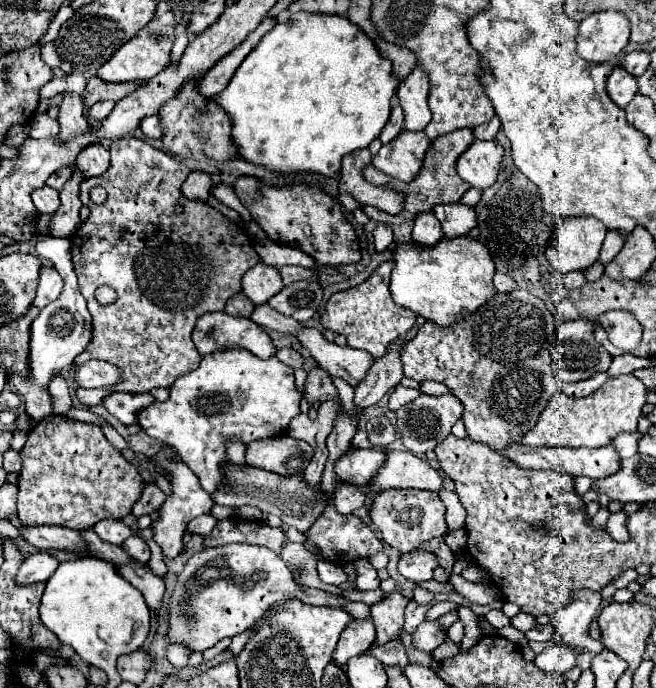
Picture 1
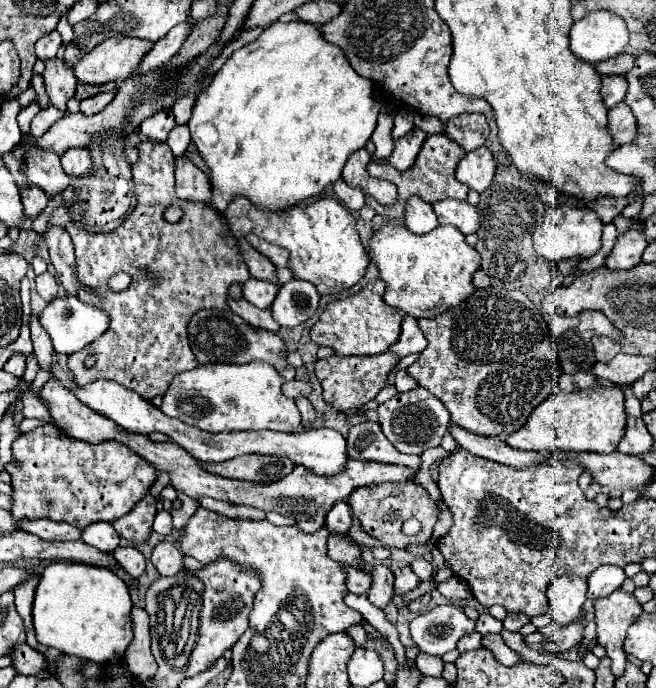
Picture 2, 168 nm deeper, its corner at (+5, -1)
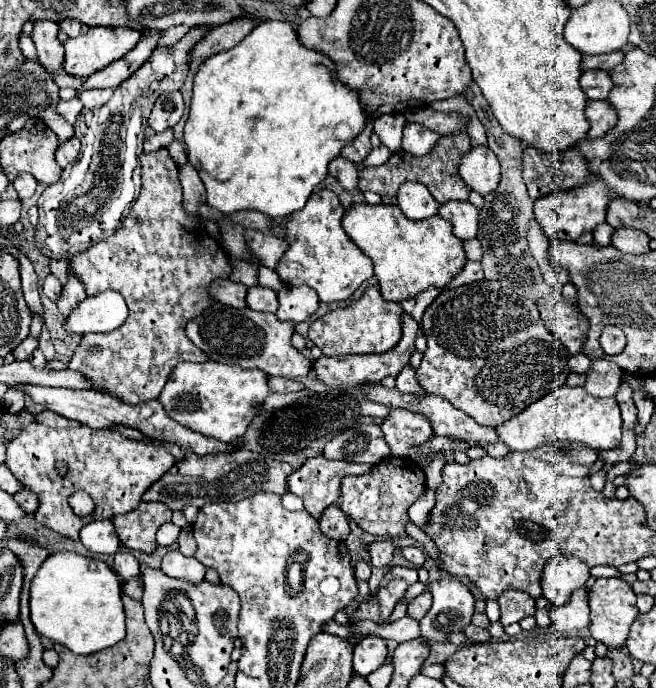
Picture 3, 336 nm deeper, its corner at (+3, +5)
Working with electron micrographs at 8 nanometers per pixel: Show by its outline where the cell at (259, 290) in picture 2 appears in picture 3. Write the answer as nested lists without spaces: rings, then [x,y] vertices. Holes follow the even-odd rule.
[[[264,286],[248,288],[246,302],[248,302],[248,308],[258,310],[258,312],[276,312],[276,306],[278,306],[276,292],[270,288],[264,288]]]

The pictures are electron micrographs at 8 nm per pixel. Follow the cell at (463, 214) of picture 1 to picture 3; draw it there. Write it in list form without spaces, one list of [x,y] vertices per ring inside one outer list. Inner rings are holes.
[[[458,200],[444,202],[440,206],[438,214],[454,226],[454,234],[458,238],[462,238],[462,240],[476,238],[476,230],[478,230],[478,208],[472,206],[470,202],[458,202]]]

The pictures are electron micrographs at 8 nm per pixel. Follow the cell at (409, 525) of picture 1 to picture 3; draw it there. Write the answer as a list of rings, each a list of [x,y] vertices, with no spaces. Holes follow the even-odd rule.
[[[388,458],[374,466],[372,472],[362,476],[348,476],[342,478],[342,494],[340,494],[340,508],[358,522],[362,530],[368,534],[380,536],[380,538],[404,538],[406,534],[406,522],[408,508],[420,500],[420,496],[426,492],[426,476],[422,468],[406,458]]]

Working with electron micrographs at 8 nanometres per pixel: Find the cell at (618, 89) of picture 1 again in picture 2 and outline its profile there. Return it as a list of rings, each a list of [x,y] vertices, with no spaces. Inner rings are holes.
[[[602,76],[600,94],[604,98],[606,108],[612,108],[618,102],[622,102],[626,96],[626,88],[628,88],[628,84],[626,84],[624,76]]]

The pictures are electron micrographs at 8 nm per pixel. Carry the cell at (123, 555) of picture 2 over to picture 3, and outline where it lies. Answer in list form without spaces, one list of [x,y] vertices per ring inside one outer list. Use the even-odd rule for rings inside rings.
[[[118,552],[114,556],[114,568],[122,576],[122,580],[130,580],[140,574],[140,564],[130,552]]]

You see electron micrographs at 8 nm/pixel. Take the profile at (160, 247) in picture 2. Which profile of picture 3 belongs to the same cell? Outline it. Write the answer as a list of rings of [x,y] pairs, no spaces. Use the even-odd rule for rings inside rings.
[[[160,148],[152,154],[140,154],[140,166],[142,166],[140,198],[134,202],[134,206],[132,206],[130,214],[124,218],[122,226],[108,240],[98,242],[70,258],[72,270],[76,274],[82,274],[87,296],[96,296],[104,290],[120,290],[120,294],[126,298],[130,314],[128,314],[125,323],[112,332],[82,336],[82,342],[78,344],[78,348],[68,364],[53,359],[48,360],[45,366],[55,370],[78,370],[86,378],[92,378],[92,382],[96,382],[96,386],[100,386],[102,390],[108,390],[110,394],[118,396],[120,400],[124,400],[128,404],[140,404],[140,402],[158,398],[178,362],[184,362],[184,360],[206,362],[208,360],[208,356],[188,340],[184,326],[190,318],[198,316],[204,308],[208,308],[216,302],[210,296],[208,286],[216,278],[228,278],[232,272],[230,258],[224,252],[224,248],[220,246],[220,242],[216,244],[216,240],[202,228],[200,220],[190,216],[184,210],[182,190],[180,190],[180,182],[178,182],[178,166],[172,160],[172,156],[168,154],[168,150]],[[94,344],[100,346],[100,350],[92,354],[92,352],[88,352],[88,348]]]

